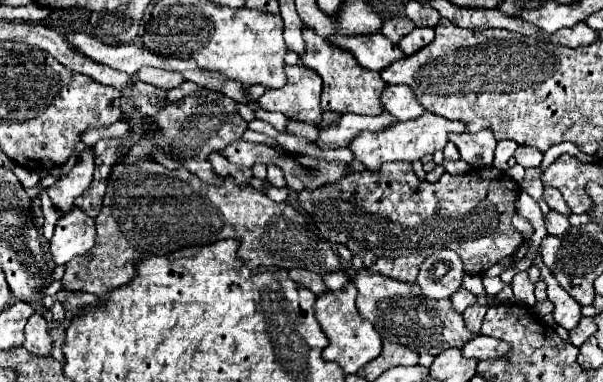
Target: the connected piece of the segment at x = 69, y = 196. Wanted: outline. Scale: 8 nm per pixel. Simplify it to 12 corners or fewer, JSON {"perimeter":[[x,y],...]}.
{"perimeter":[[85,149],[77,165],[47,189],[63,213],[89,189],[95,151]]}

